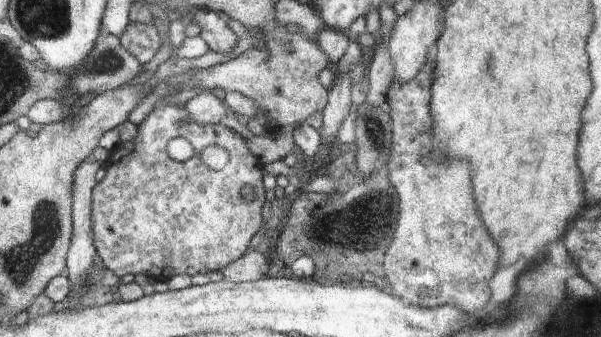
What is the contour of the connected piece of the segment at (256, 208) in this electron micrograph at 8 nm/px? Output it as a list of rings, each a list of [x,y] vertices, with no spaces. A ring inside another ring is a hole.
[[[161,100],[137,126],[136,136],[110,151],[112,156],[106,161],[107,175],[95,188],[93,222],[99,256],[116,276],[147,274],[149,278],[168,281],[178,274],[194,276],[220,272],[231,262],[238,261],[248,250],[250,238],[262,226],[260,212],[264,204],[264,186],[262,166],[258,166],[260,160],[250,154],[238,133],[222,123],[201,125],[188,121],[188,112],[184,107]],[[176,137],[186,138],[194,147],[194,156],[186,162],[176,162],[167,153],[168,141]],[[210,145],[221,145],[230,154],[230,160],[222,172],[214,172],[200,160],[200,152]],[[248,185],[256,191],[256,198],[252,202],[243,202],[241,190]]]

